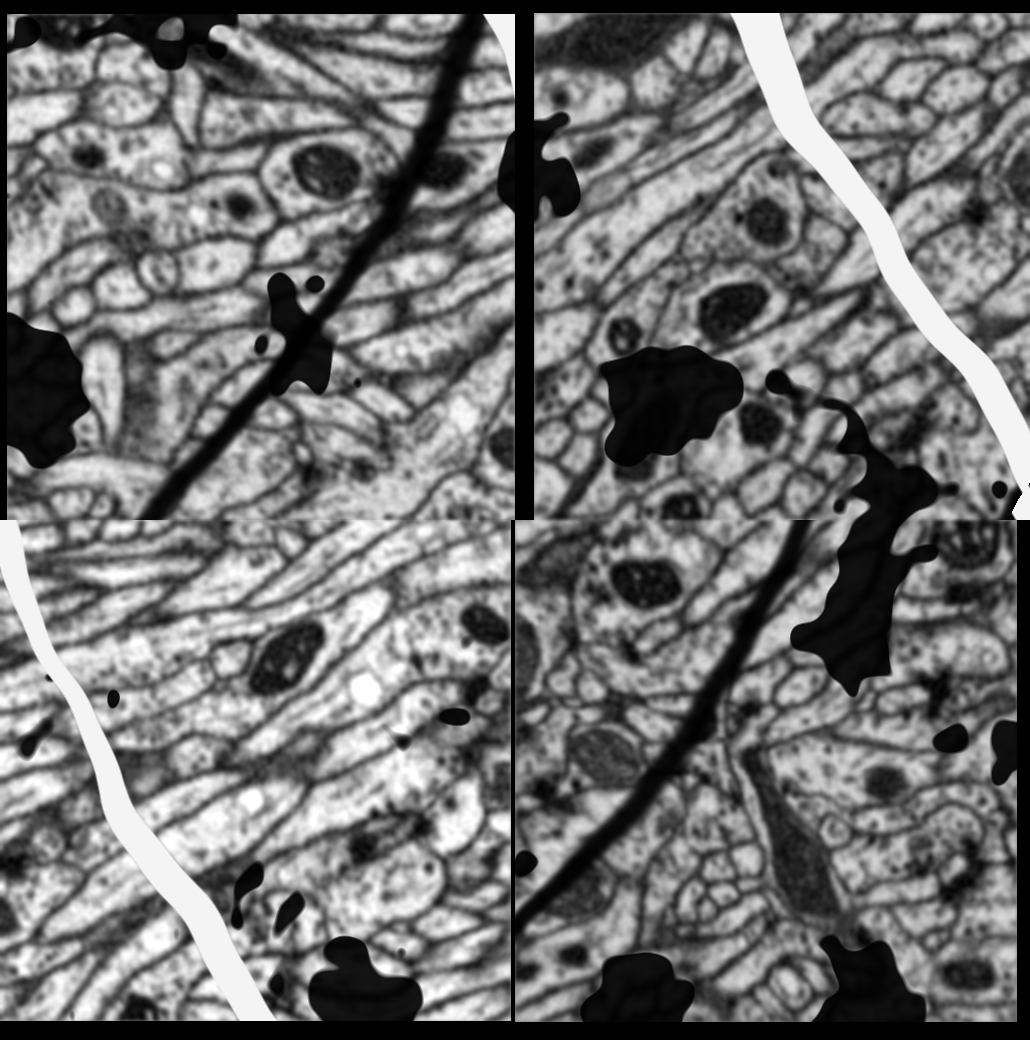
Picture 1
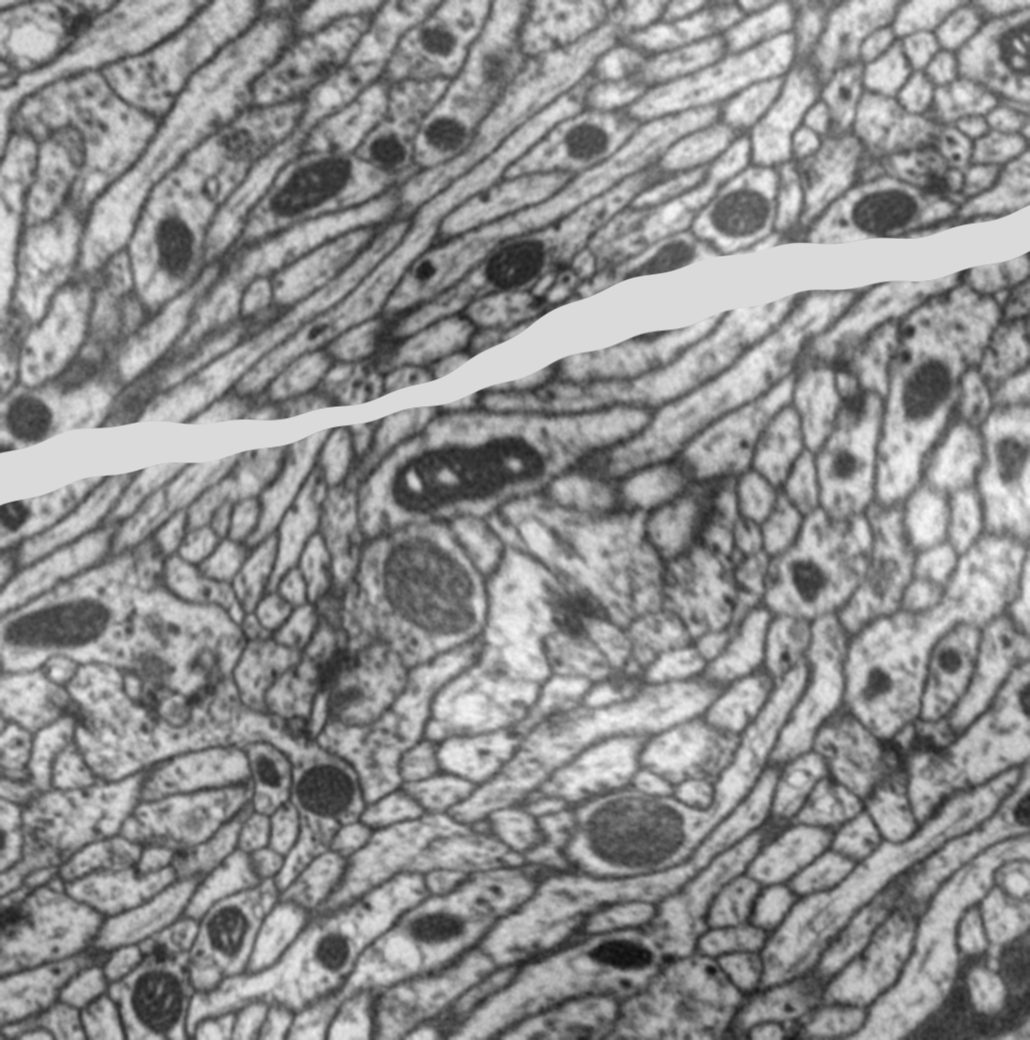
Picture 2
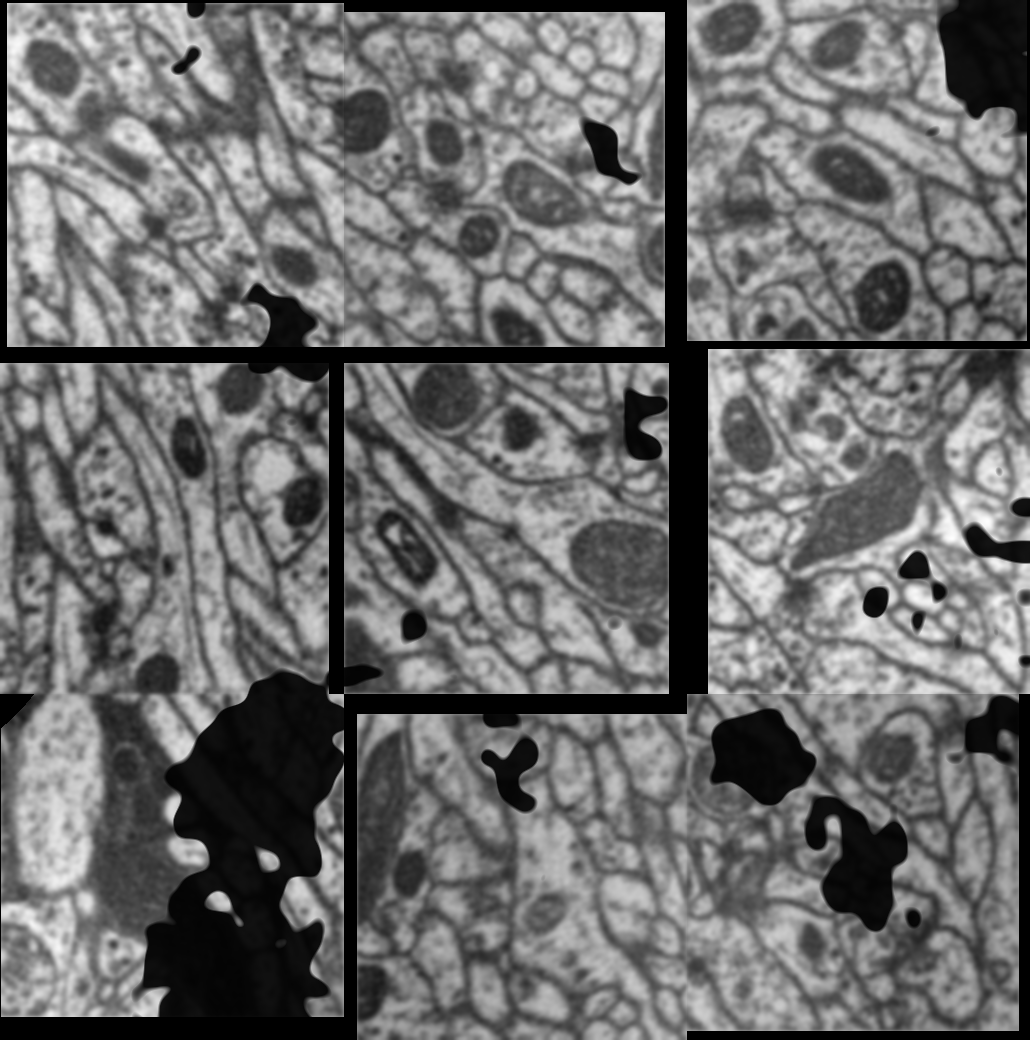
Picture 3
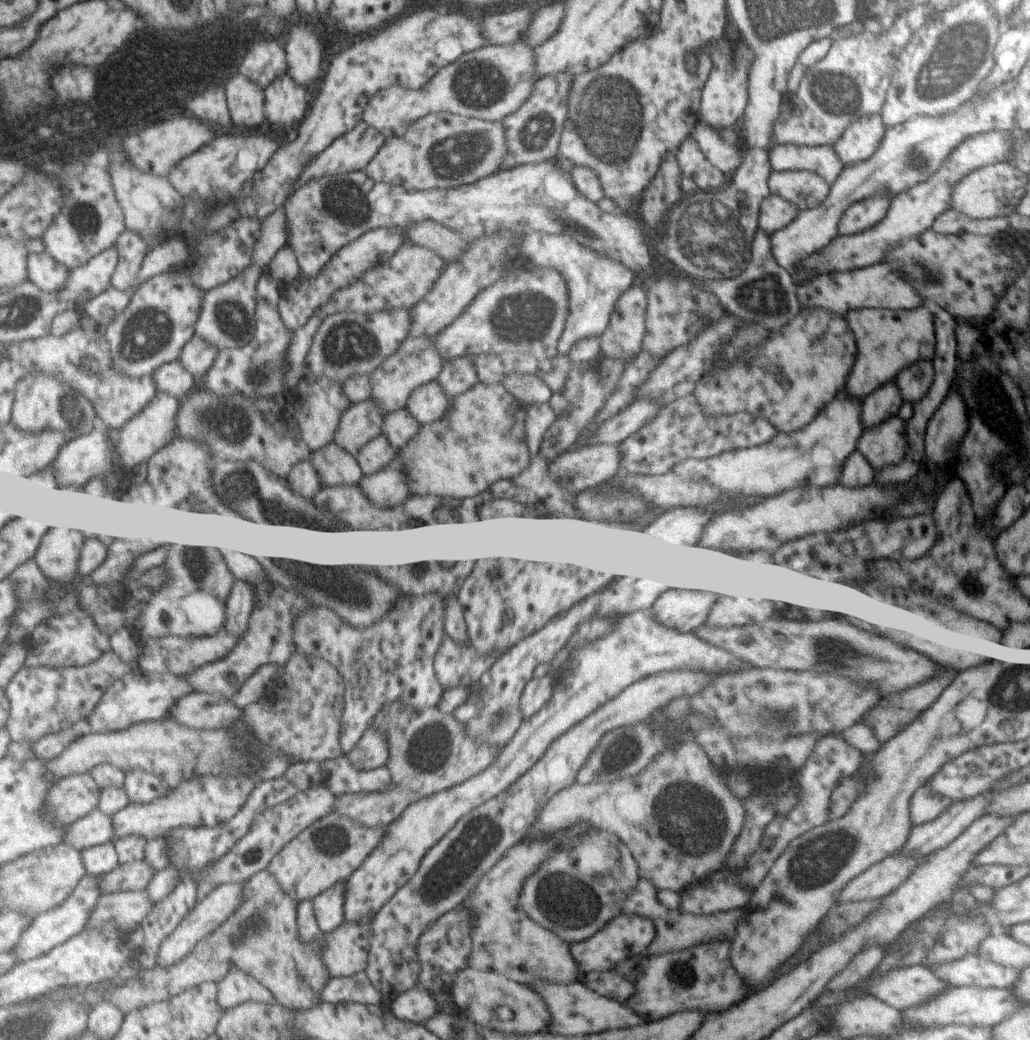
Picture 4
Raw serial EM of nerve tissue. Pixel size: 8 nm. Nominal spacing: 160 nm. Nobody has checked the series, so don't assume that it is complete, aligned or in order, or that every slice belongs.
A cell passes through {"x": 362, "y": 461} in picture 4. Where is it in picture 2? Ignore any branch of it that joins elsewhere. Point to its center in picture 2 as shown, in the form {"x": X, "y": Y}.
{"x": 777, "y": 445}

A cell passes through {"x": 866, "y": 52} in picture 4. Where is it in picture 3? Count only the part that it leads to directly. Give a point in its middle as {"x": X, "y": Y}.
{"x": 885, "y": 295}

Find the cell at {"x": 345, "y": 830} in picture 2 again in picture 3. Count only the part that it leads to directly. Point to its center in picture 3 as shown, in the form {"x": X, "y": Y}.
{"x": 951, "y": 278}

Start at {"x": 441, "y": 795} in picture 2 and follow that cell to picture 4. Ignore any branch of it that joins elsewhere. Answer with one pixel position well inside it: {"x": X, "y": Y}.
{"x": 802, "y": 189}

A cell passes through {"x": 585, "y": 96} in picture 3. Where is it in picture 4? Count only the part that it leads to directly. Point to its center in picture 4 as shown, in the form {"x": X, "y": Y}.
{"x": 335, "y": 466}

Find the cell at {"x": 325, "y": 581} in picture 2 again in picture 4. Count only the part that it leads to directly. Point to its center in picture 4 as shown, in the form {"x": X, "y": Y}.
{"x": 882, "y": 403}

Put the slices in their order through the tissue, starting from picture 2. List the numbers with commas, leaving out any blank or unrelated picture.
2, 1, 3, 4

